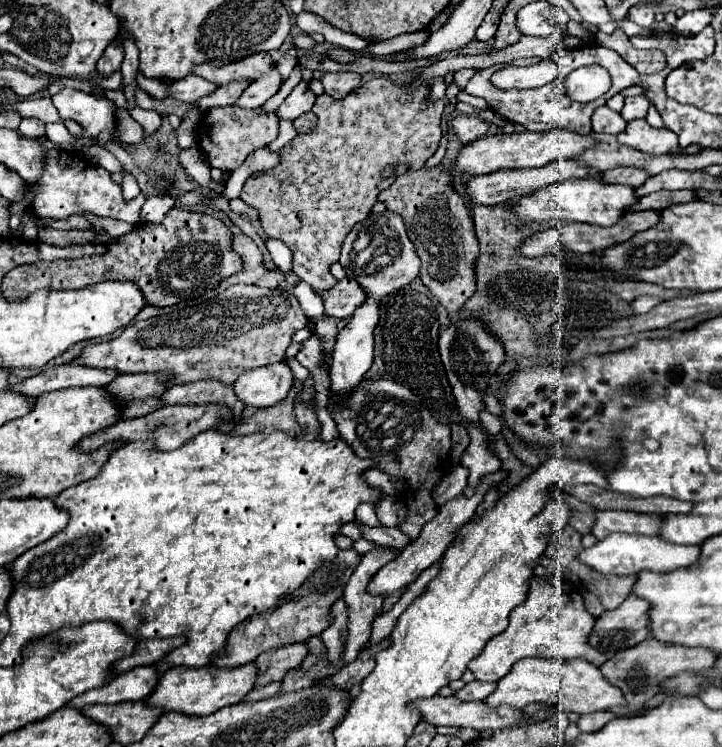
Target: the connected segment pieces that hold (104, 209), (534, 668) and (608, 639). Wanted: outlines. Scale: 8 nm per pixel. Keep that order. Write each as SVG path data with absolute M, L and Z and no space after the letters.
M69 150L69 152L63 152L63 154L57 154L57 152L49 154L45 172L39 178L39 182L35 186L35 192L37 194L33 198L31 208L33 208L37 218L43 218L43 216L67 218L71 214L89 210L97 216L111 216L111 218L125 220L129 224L137 224L139 216L141 216L141 206L145 204L143 194L139 194L135 200L125 204L123 196L121 196L121 186L111 180L111 174L105 168L101 168L101 166L93 164L91 160L83 158L83 154L81 154L81 160L79 160L79 152L75 152L75 150Z
M523 658L515 662L509 674L505 674L493 694L485 698L487 706L501 706L509 704L513 708L525 708L531 702L541 702L549 706L557 706L563 712L577 712L589 714L607 710L611 706L623 706L625 698L621 690L609 684L601 670L587 660L543 660L543 658Z
M633 594L615 610L605 610L591 630L591 646L595 646L595 650L605 650L605 654L611 656L643 642L649 636L647 610L649 602Z

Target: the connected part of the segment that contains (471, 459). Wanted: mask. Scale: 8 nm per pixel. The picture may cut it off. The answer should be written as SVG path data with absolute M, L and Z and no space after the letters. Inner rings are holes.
M469 426L467 430L471 436L471 444L467 446L465 454L461 456L461 466L469 470L469 478L467 478L467 488L463 496L473 494L475 488L481 484L483 476L493 474L501 468L499 458L487 450L487 442L485 442L481 426Z

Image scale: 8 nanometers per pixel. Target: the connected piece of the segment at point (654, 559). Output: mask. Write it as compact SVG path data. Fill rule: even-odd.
M609 534L607 538L599 540L593 548L583 550L579 560L601 574L637 574L641 570L649 572L671 572L677 568L691 566L699 556L699 546L677 546L669 544L657 536L635 536L635 534Z

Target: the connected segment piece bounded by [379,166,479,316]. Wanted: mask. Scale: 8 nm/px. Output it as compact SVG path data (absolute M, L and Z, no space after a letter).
M439 166L431 170L407 170L405 174L397 176L387 190L379 194L379 200L385 202L389 210L403 216L409 238L421 258L419 276L451 316L461 310L461 306L476 290L473 264L479 256L479 242L475 238L469 210L465 208L461 196L453 190L449 180L449 174L441 172Z

